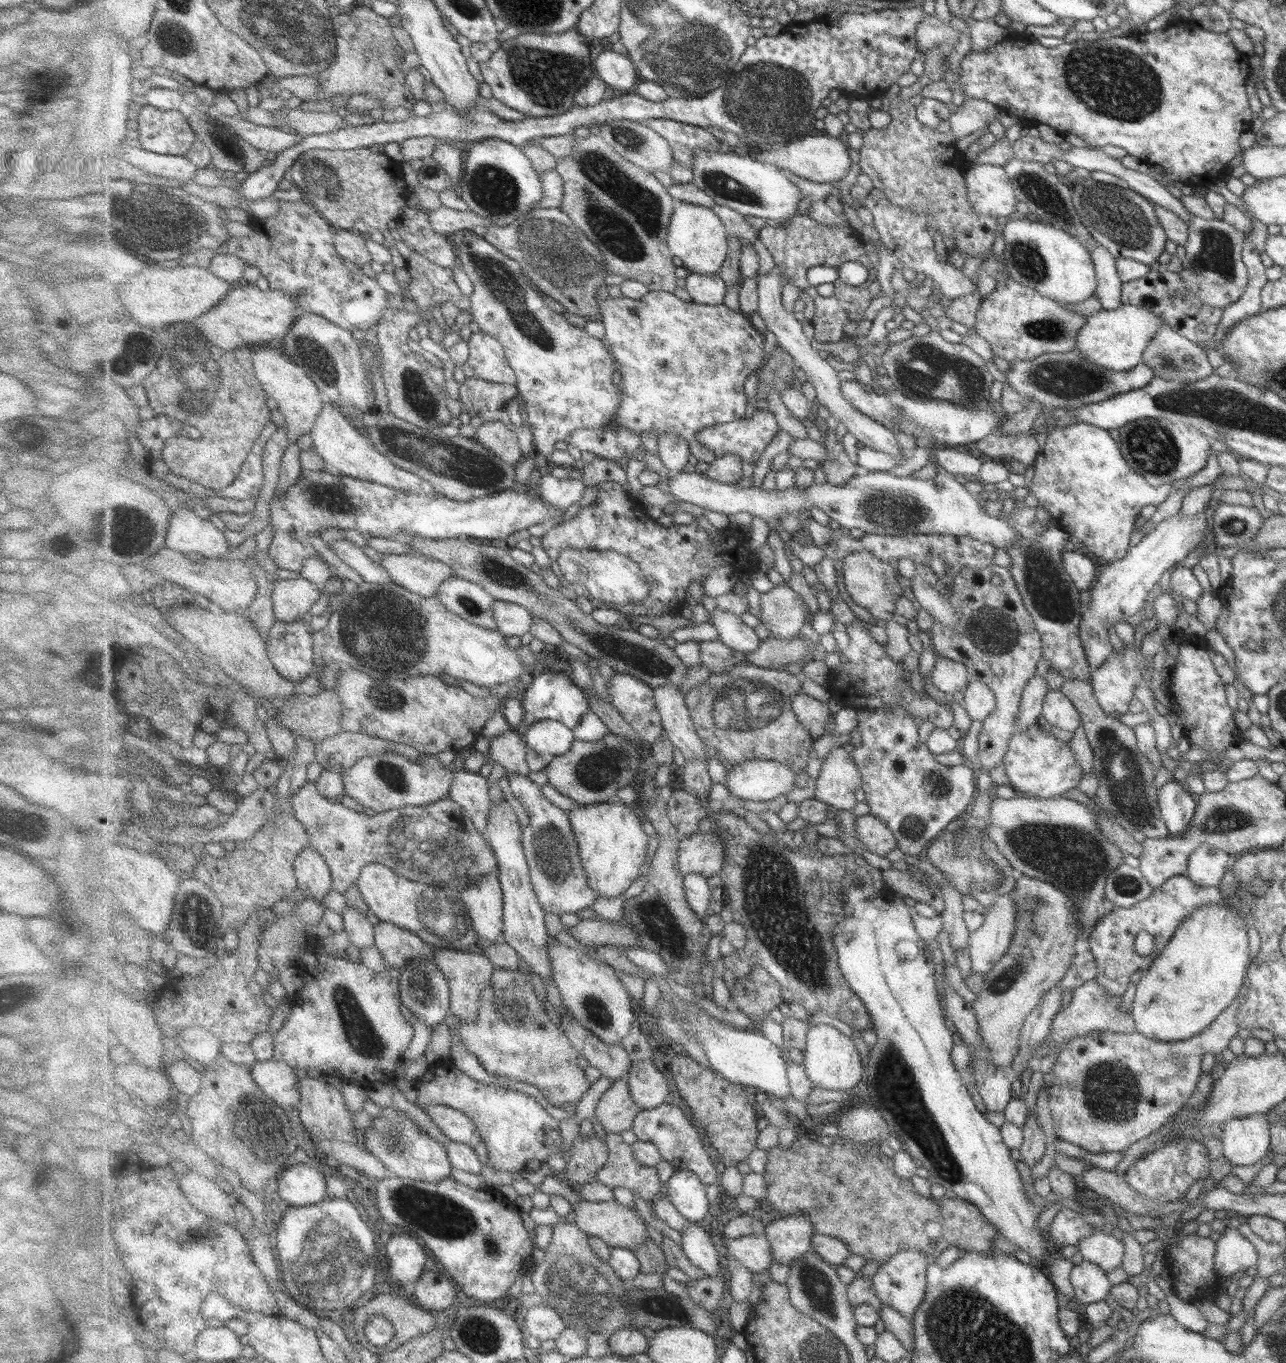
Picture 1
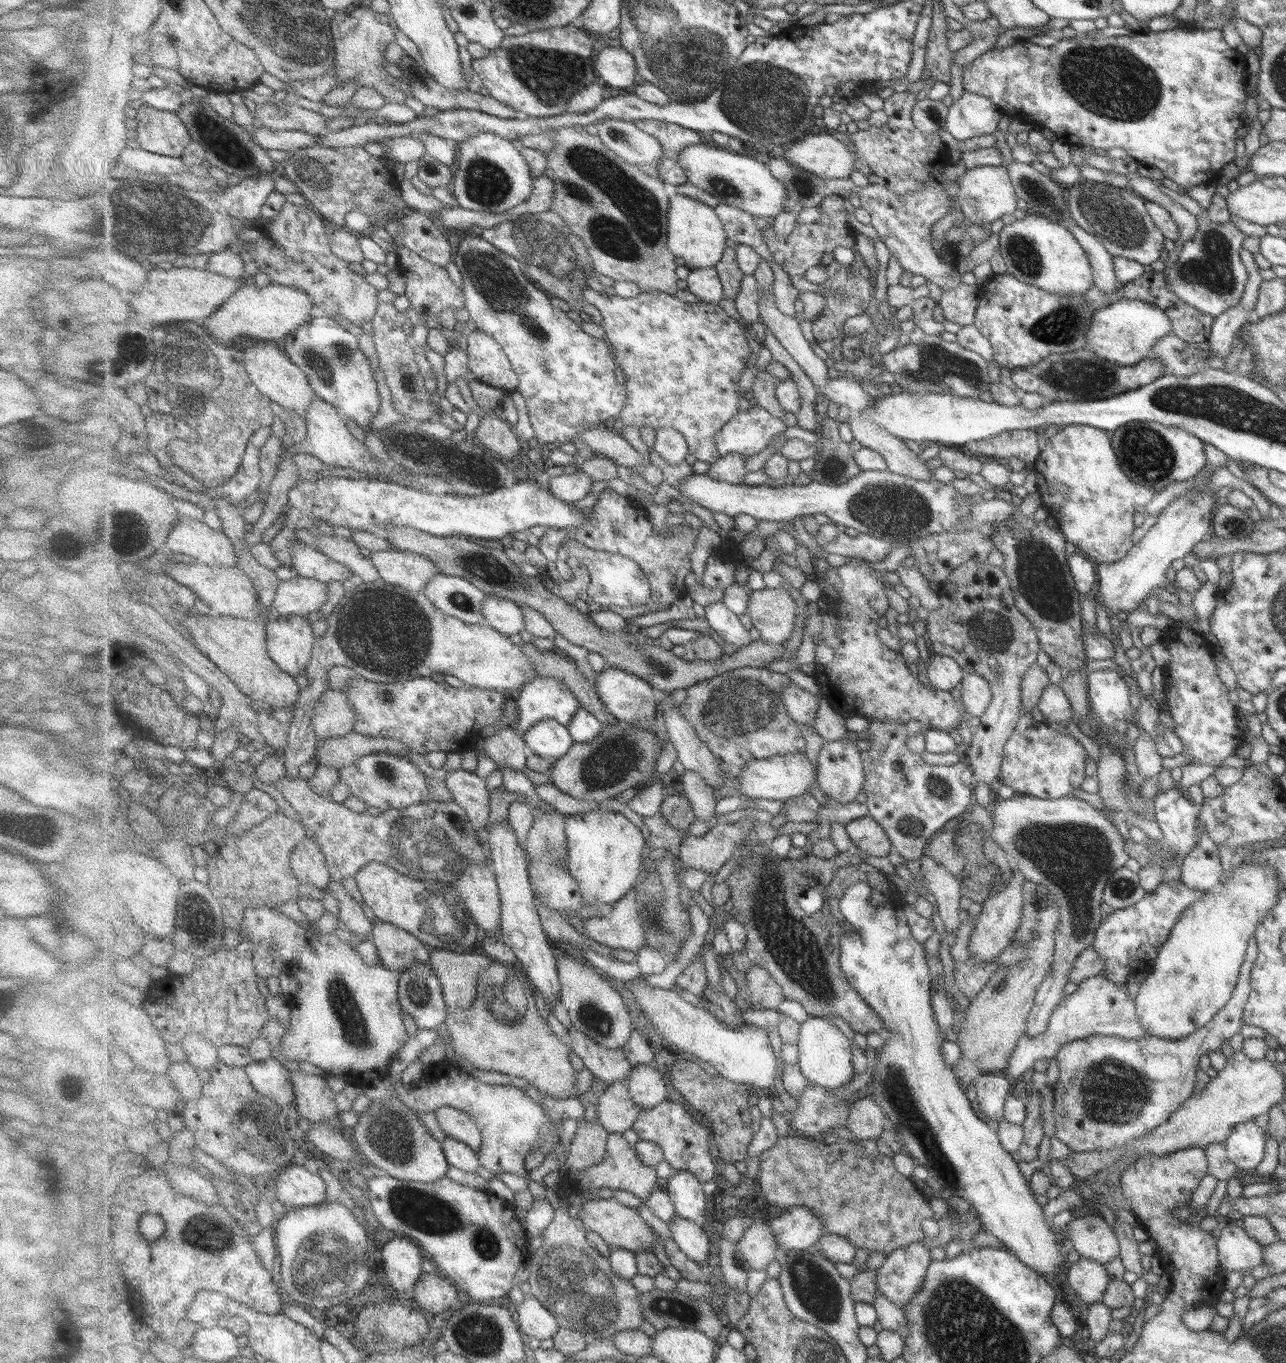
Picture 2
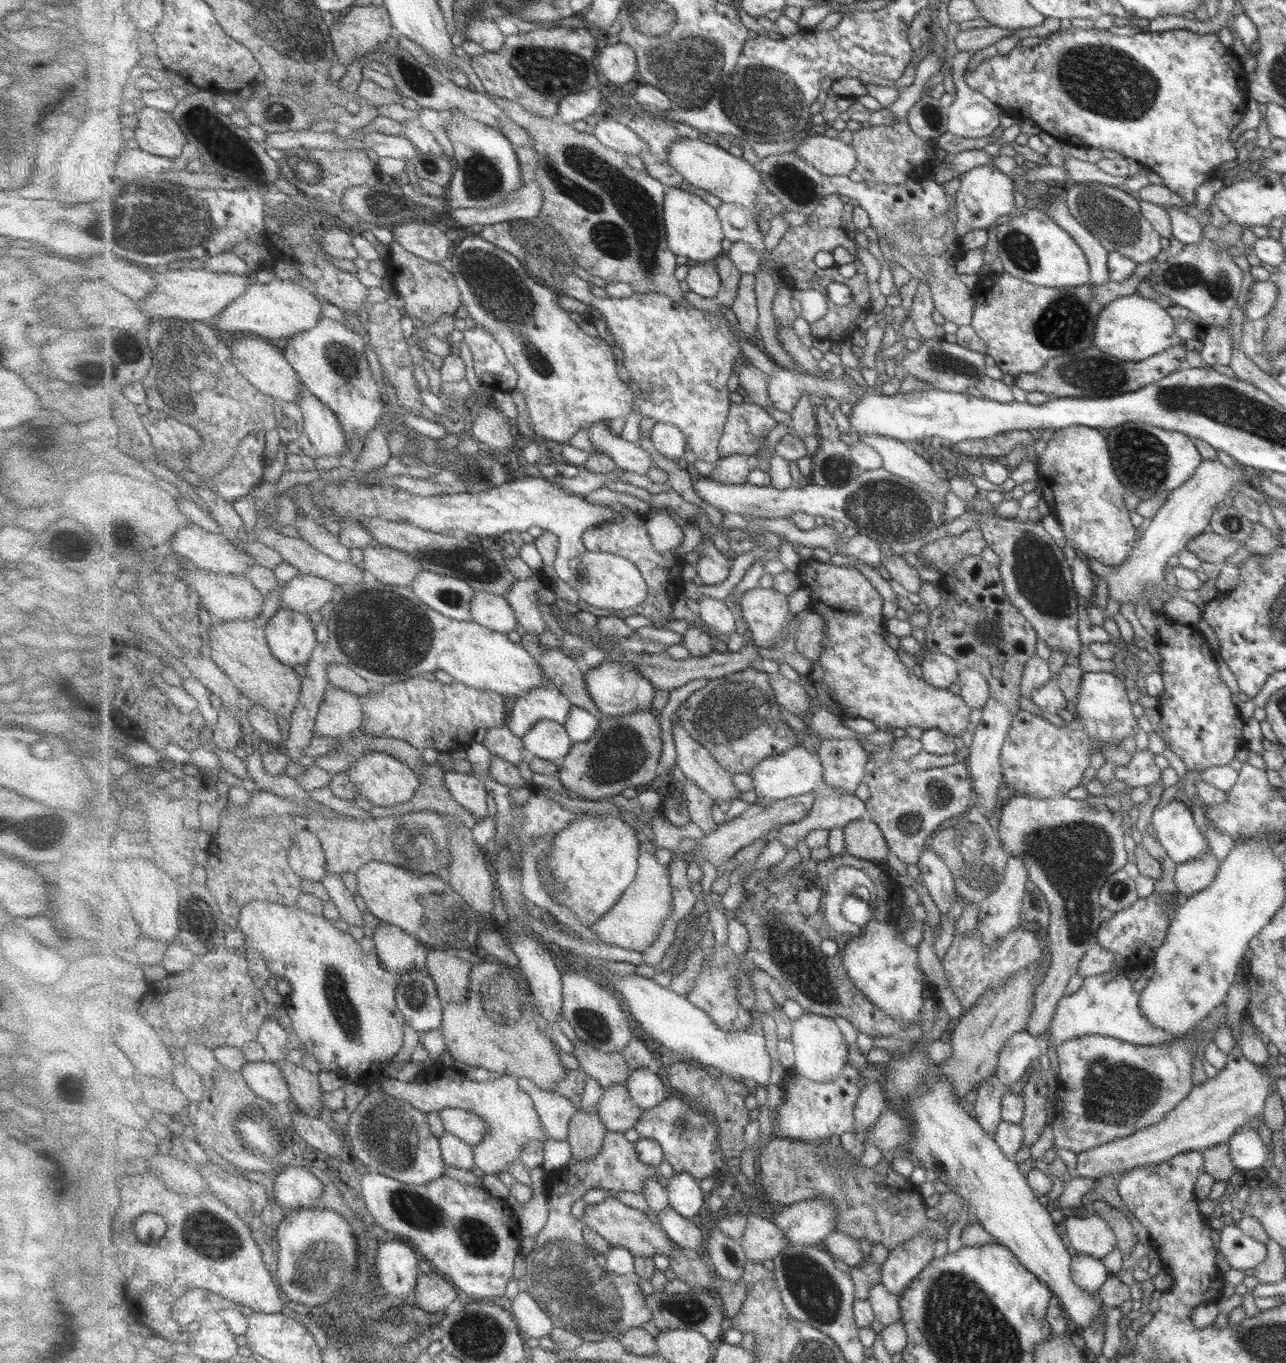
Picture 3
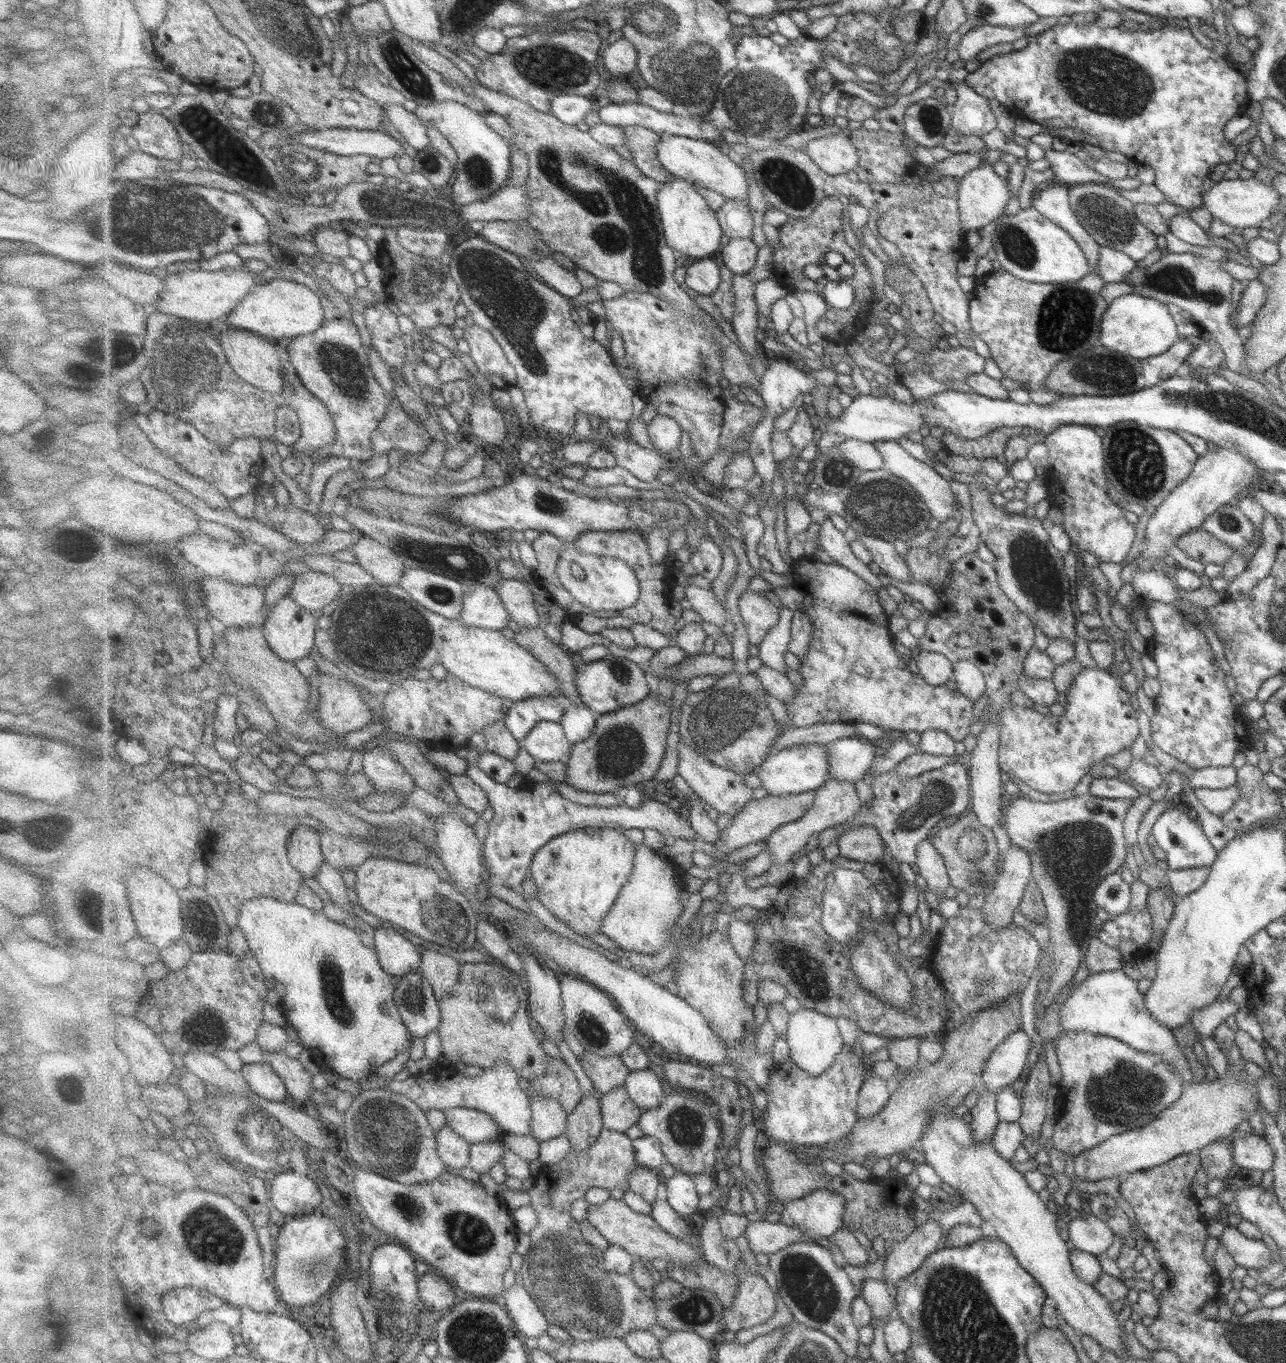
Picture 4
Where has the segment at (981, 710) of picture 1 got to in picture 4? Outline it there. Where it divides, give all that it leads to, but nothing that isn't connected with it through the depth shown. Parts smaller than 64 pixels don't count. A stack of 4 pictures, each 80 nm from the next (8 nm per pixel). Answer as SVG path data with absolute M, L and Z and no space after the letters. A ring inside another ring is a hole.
M969 660L954 663L954 680L961 694L967 695L973 702L985 697L987 685L983 671Z

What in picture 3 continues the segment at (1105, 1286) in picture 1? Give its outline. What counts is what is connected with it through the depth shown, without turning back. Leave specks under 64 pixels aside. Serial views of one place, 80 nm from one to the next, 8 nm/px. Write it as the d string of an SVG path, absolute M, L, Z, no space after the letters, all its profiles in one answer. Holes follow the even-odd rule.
M1079 1253L1070 1257L1071 1280L1079 1289L1087 1291L1089 1295L1095 1295L1097 1289L1101 1287L1109 1275L1103 1267L1102 1260Z

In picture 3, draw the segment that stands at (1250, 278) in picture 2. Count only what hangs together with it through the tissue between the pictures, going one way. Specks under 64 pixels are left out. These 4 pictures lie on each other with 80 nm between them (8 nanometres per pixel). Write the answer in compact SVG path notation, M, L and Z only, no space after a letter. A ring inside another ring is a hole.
M1230 325L1225 328L1207 328L1201 350L1198 352L1199 358L1210 366L1213 364L1227 366L1231 353L1231 338Z

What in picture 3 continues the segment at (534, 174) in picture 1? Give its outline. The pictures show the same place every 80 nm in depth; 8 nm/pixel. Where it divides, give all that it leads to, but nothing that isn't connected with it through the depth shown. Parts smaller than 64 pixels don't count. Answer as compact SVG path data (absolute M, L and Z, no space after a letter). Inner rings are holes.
M443 110L440 116L445 122L444 130L454 148L455 169L447 188L447 206L452 210L504 204L504 198L508 198L512 192L524 185L520 160L511 140L495 126L490 127L469 118L460 110Z

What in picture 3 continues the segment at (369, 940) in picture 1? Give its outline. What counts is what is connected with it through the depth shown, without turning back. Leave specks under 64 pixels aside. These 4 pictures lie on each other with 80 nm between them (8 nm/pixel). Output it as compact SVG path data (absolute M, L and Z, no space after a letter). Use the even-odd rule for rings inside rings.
M327 870L327 875L323 877L321 884L323 884L329 894L329 899L341 914L342 920L348 923L353 931L358 933L362 926L367 925L367 922L363 920L363 911L357 908L355 896L344 884L342 876L329 873L329 870Z

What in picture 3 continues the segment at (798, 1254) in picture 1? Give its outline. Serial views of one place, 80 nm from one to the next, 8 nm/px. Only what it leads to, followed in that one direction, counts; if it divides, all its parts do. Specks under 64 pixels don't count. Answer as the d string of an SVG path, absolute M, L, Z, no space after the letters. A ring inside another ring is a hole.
M807 1200L784 1206L774 1223L785 1233L790 1246L820 1246L835 1231L836 1210L828 1200Z

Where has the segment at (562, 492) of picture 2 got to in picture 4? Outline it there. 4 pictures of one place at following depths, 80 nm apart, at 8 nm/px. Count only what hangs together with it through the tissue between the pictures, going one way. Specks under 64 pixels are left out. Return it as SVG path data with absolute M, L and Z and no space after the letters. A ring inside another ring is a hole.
M588 466L585 469L584 476L580 479L583 485L591 488L605 489L608 486L623 485L632 489L641 488L641 490L651 490L651 488L661 488L661 482L653 482L653 484L645 484L638 480L631 472L615 466L609 469L595 469Z

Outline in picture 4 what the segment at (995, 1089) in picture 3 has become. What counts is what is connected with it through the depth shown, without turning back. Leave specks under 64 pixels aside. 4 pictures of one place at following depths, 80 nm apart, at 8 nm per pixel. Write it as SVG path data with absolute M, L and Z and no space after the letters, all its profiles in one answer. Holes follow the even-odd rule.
M982 1092L975 1106L970 1110L972 1131L976 1141L991 1143L1000 1123L997 1110L997 1093Z

